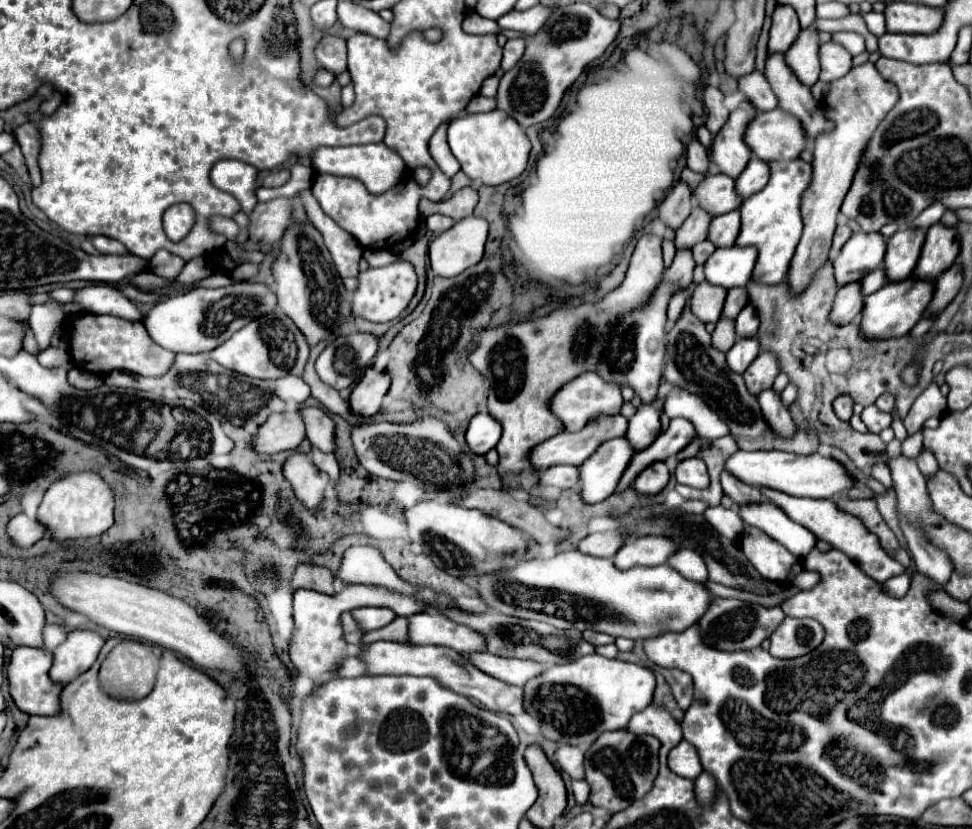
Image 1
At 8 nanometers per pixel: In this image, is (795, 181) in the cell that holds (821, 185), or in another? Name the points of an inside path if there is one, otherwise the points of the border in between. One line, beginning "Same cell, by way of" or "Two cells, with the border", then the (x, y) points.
Two cells, with the border (791, 261), (803, 234), (801, 203), (806, 190), (808, 190), (811, 184), (813, 174), (811, 164)

